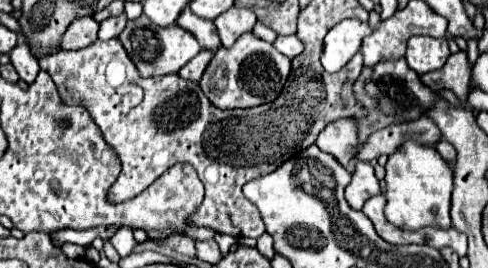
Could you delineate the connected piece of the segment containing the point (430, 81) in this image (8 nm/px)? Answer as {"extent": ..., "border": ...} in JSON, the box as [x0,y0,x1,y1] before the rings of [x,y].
{"extent":[421,51,471,101],"border":[[[463,51],[451,55],[441,69],[421,75],[421,81],[435,93],[447,89],[453,91],[459,101],[467,101],[465,97],[469,95],[471,85],[471,67],[467,55]]]}

